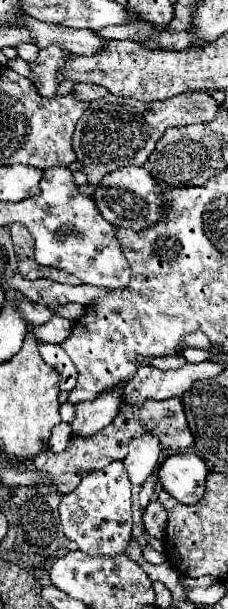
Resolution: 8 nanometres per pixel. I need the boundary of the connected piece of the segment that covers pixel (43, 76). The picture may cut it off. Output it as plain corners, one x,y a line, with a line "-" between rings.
56,44
40,50
36,64
30,64
30,68
40,78
40,84
34,82
40,96
52,98
58,92
58,86
62,84
62,80
58,80
58,72
62,72
62,64
66,64
66,60
70,60
70,56
74,56
74,54
66,52
64,48
58,48

